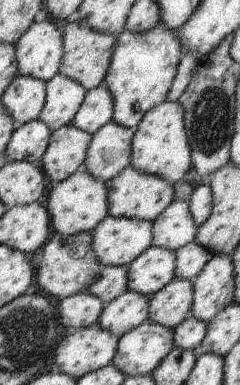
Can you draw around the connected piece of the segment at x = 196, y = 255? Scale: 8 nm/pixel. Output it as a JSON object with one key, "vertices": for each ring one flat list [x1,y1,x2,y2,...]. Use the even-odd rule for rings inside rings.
{"vertices":[[196,241,175,251,175,257,177,258,176,279,193,280,214,256,213,252,210,252]]}

